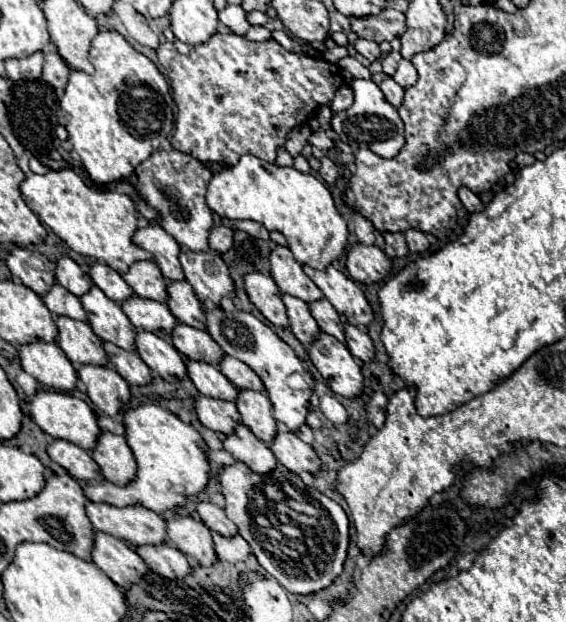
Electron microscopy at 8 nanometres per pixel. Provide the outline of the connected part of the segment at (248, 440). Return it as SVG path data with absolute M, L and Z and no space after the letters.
M243 424L235 426L233 434L225 436L221 442L229 454L233 454L237 460L245 462L251 470L257 470L257 474L267 474L277 464L271 450L267 448L267 444L261 442L259 438L255 438L255 434Z

